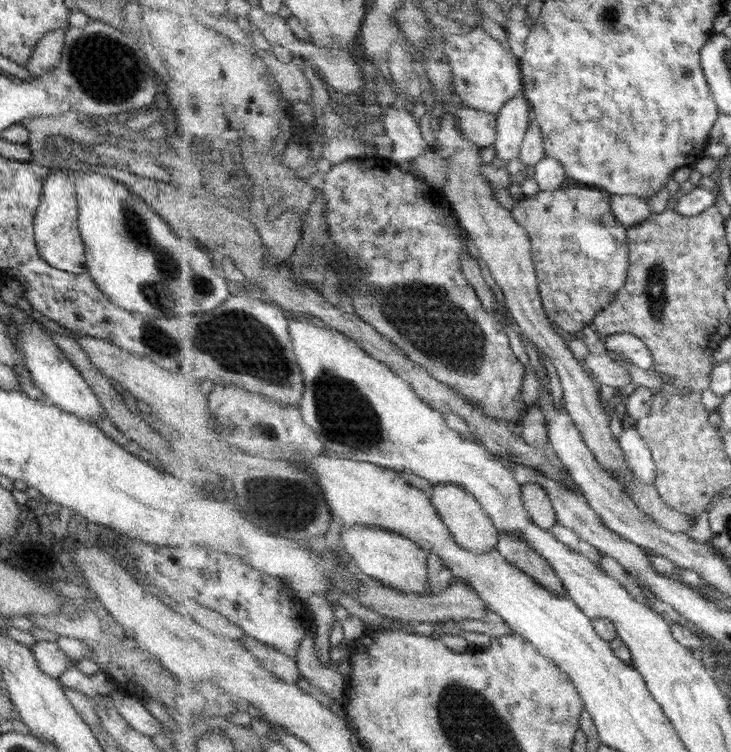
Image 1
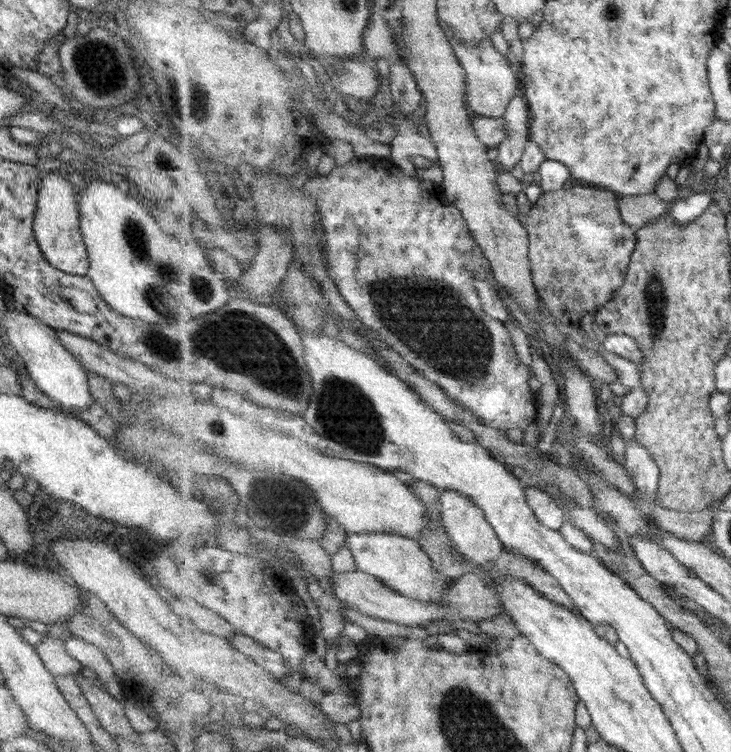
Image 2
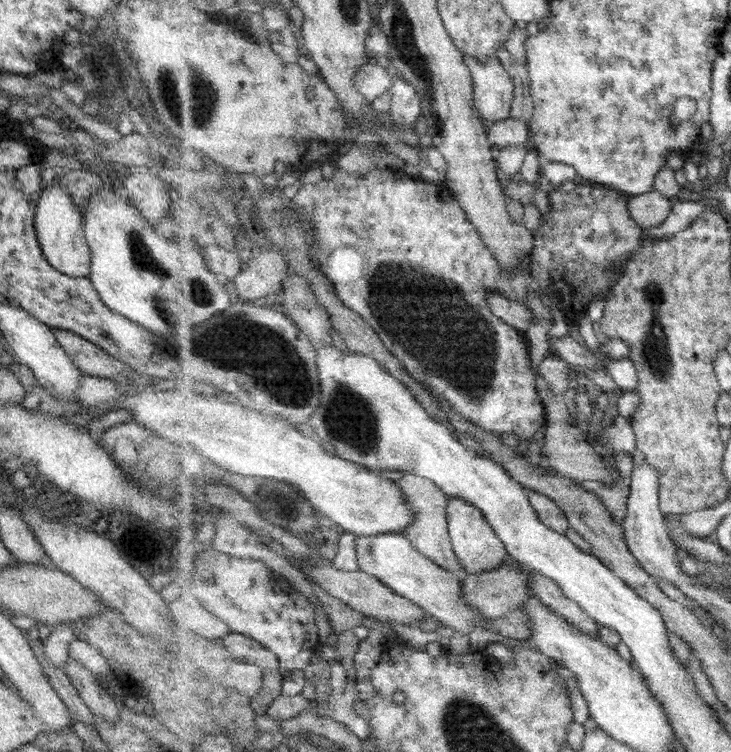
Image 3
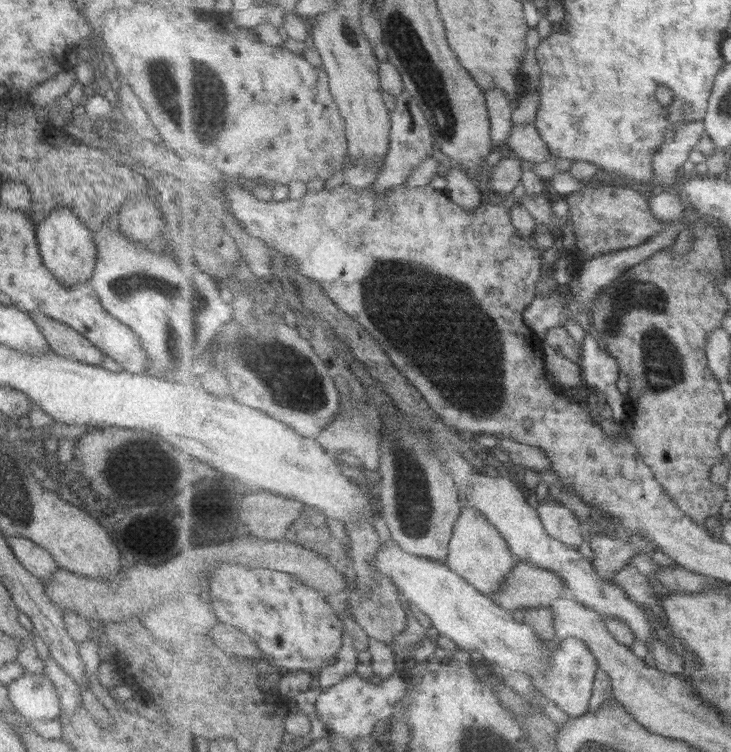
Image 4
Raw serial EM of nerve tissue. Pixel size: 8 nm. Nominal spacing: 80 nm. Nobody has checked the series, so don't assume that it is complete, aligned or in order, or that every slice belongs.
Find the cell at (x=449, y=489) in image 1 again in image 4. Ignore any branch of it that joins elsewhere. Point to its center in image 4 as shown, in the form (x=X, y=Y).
(x=479, y=552)

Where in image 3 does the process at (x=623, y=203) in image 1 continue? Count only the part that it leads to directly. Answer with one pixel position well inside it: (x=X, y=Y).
(x=650, y=210)

